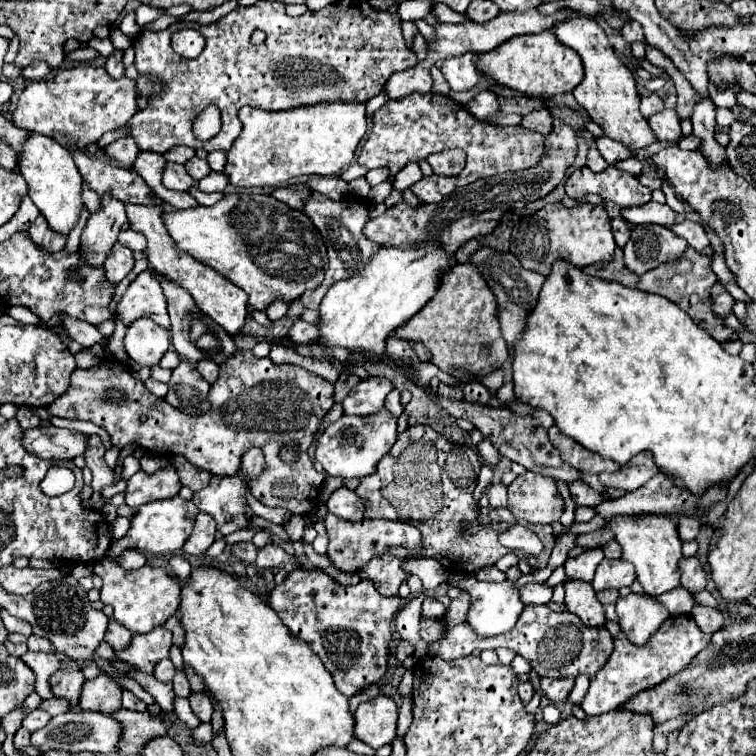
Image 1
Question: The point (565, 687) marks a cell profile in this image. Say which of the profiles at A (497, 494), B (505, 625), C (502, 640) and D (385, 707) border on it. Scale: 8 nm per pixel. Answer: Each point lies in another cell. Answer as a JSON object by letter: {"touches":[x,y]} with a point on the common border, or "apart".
{"A":"apart","B":"apart","C":{"touches":[557,678]},"D":"apart"}

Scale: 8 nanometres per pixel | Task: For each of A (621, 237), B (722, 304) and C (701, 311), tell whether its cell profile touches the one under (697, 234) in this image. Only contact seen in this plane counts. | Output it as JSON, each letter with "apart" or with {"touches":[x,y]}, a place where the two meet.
{"A":"apart","B":"apart","C":{"touches":[694,248]}}

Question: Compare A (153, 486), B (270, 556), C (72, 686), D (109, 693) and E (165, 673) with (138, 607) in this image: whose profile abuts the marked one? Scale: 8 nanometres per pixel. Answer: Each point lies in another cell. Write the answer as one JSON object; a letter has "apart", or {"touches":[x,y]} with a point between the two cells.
{"A":"apart","B":"apart","C":"apart","D":"apart","E":"apart"}

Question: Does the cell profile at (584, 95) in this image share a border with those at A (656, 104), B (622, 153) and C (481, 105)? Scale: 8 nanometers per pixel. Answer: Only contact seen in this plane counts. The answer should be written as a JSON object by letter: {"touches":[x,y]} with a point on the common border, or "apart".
{"A":{"touches":[640,108]},"B":{"touches":[621,142]},"C":"apart"}

